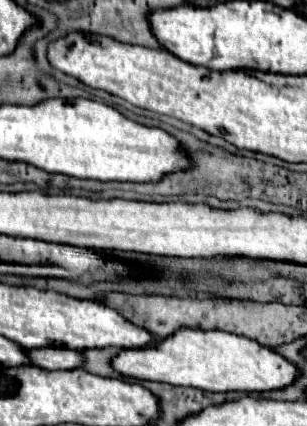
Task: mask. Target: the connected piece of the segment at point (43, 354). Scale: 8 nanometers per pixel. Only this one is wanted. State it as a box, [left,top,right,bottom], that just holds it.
[27,347,81,369]

